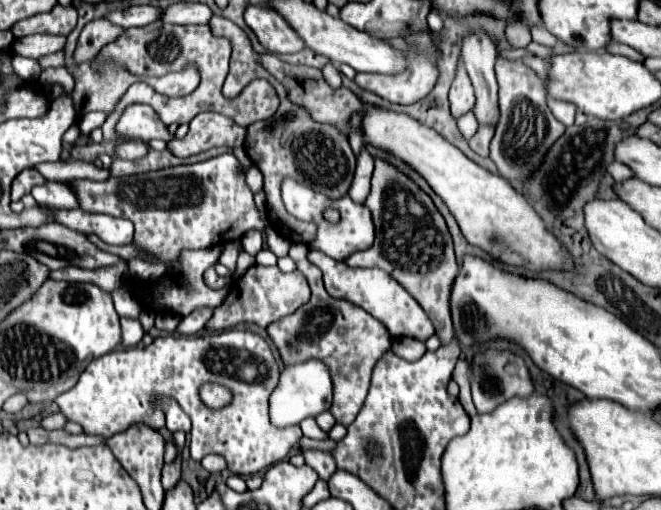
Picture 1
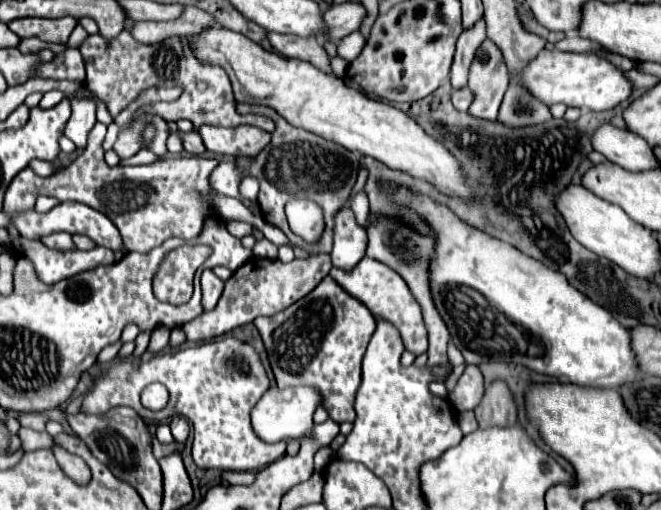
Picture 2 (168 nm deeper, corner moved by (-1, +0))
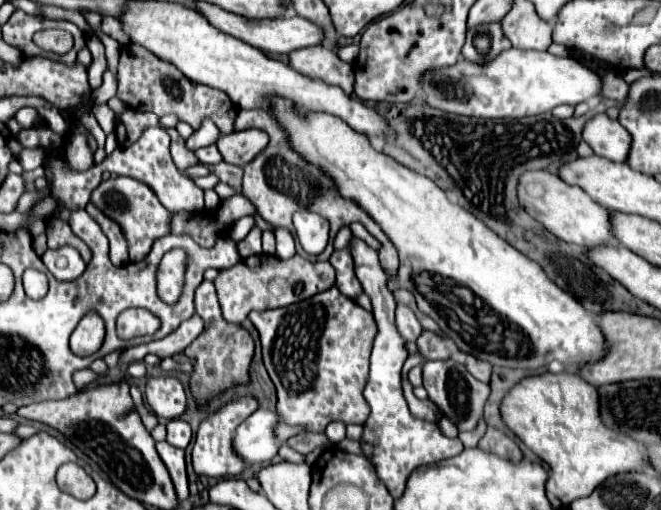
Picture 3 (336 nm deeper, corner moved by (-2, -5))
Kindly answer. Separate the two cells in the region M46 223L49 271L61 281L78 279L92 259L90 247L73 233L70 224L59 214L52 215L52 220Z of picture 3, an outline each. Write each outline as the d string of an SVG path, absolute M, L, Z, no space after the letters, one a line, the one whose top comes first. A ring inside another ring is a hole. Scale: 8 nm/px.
M59 214L52 215L52 220L46 222L46 236L48 248L58 249L62 246L70 245L74 250L80 253L81 258L86 264L90 263L92 253L90 247L86 245L75 233L71 230L70 224L63 221Z
M70 245L58 249L49 248L47 253L47 267L53 276L61 281L78 279L86 268L86 263L80 253Z

